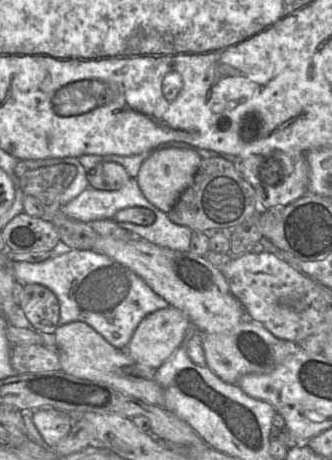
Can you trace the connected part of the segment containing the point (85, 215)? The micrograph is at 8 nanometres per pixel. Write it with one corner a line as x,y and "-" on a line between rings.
135,178
114,191
97,190
89,186
60,210
72,220
87,223
113,219
119,210
128,207
144,207
156,213
157,207
145,198

